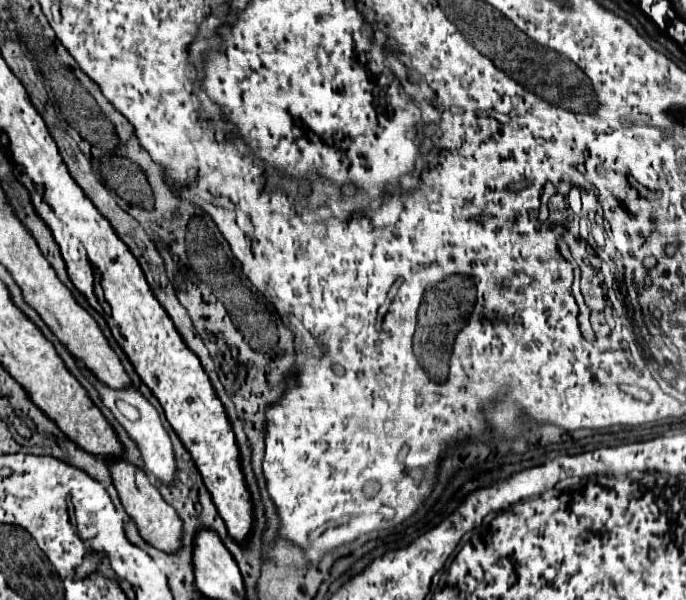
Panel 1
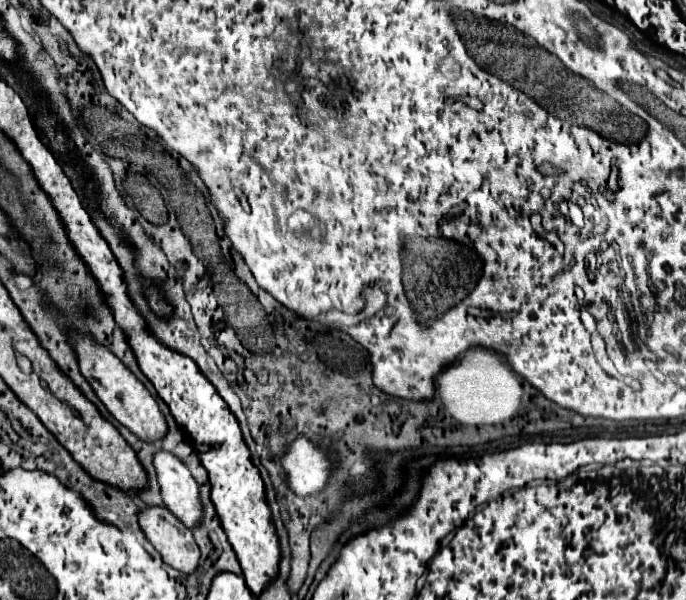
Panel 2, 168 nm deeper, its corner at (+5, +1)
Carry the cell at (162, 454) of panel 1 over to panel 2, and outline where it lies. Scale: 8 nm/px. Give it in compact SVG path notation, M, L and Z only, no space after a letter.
M158 450L154 454L154 468L164 506L188 528L198 524L202 518L202 504L198 498L198 484L190 470L166 450Z

